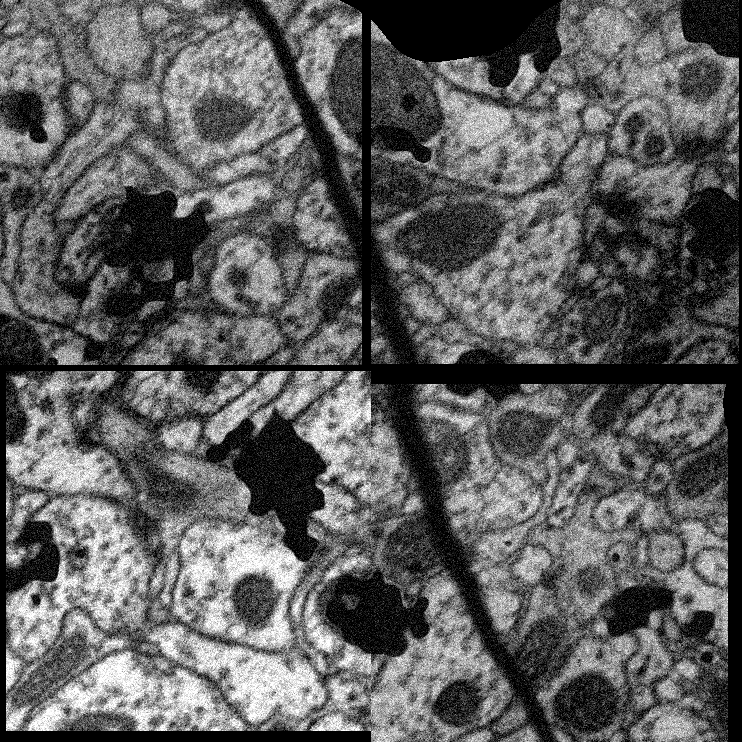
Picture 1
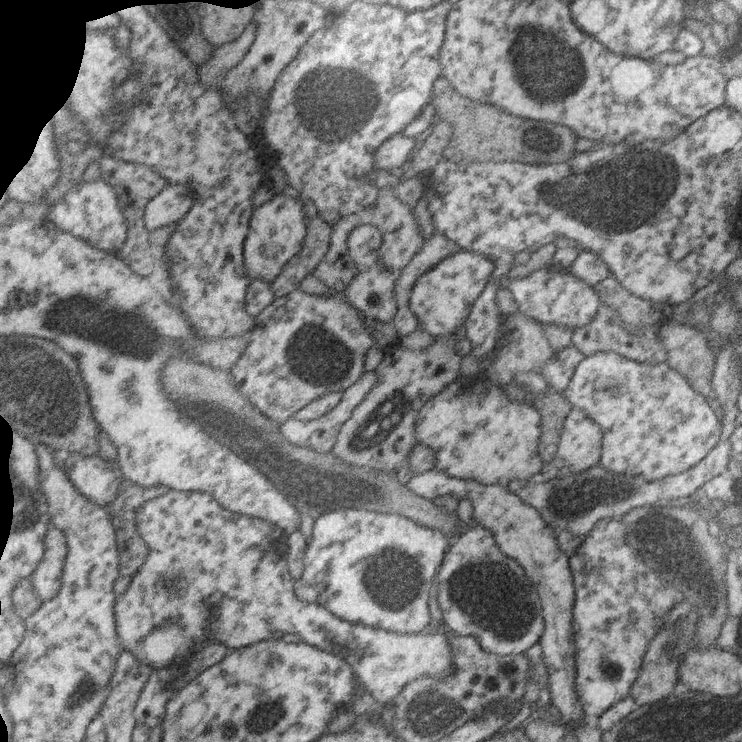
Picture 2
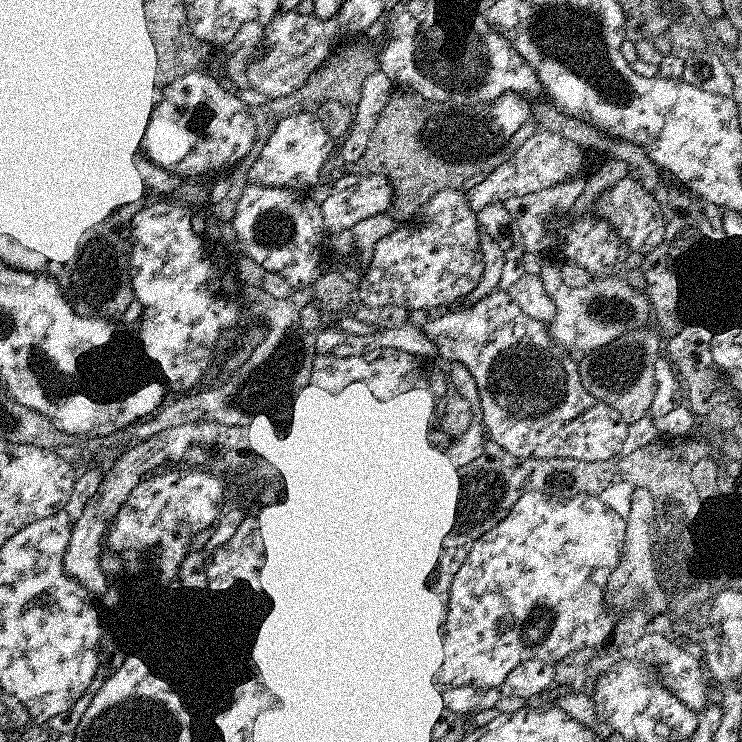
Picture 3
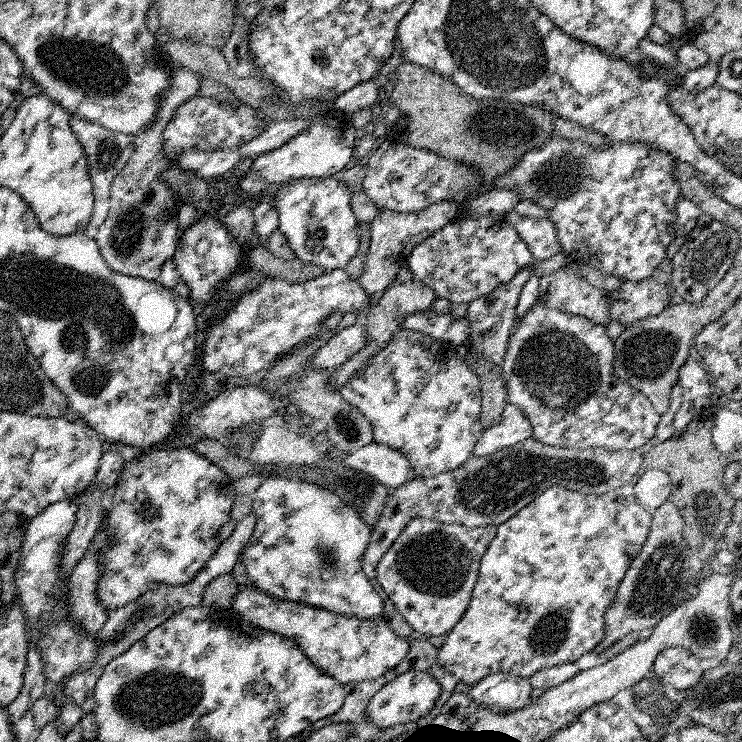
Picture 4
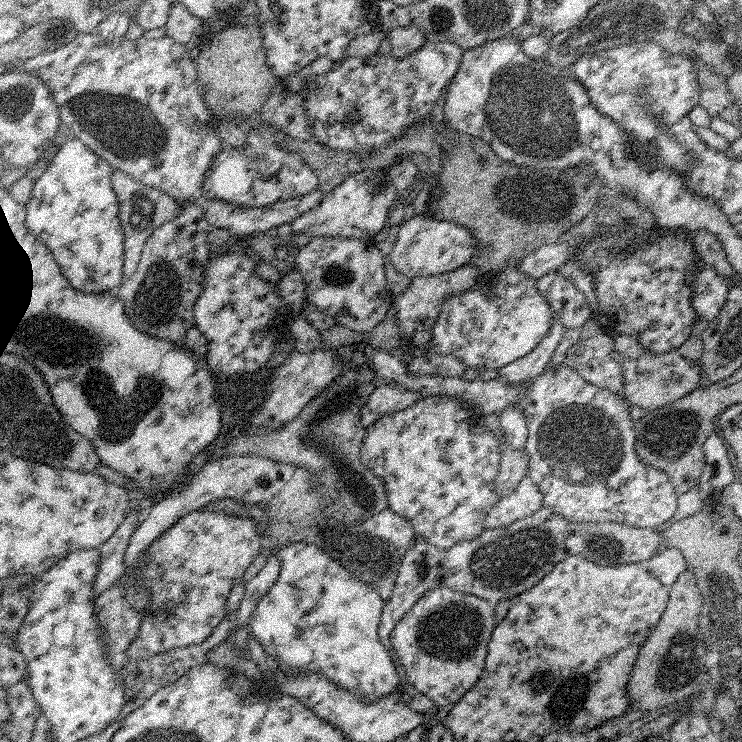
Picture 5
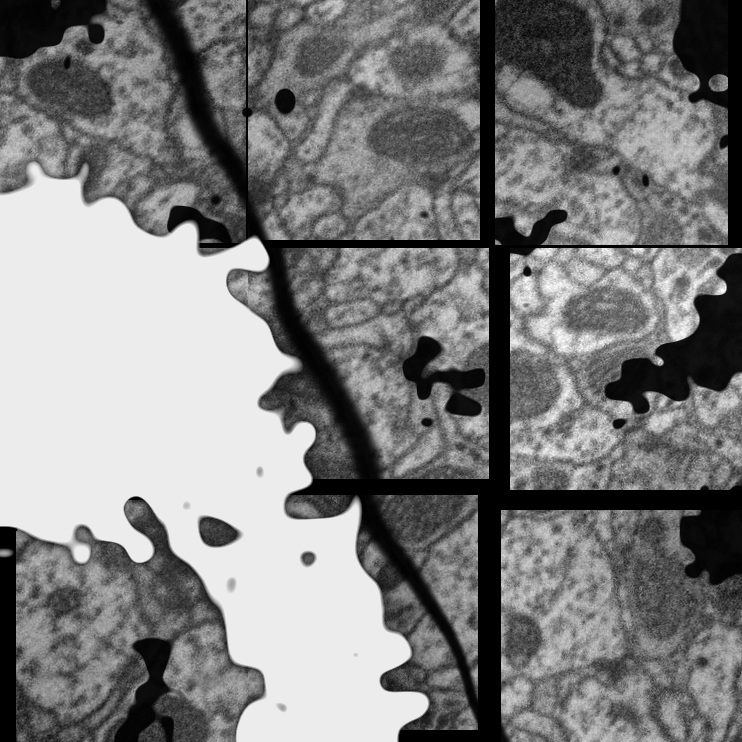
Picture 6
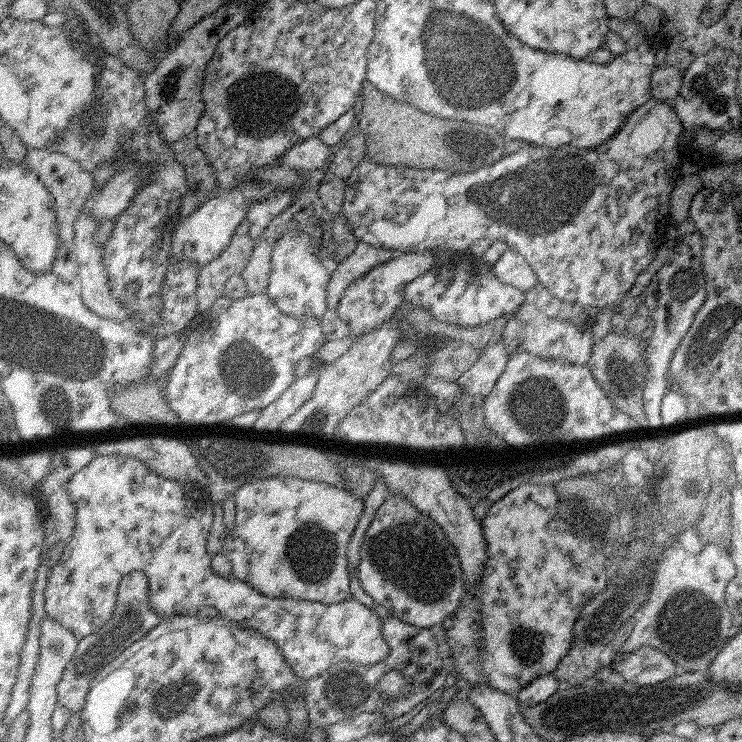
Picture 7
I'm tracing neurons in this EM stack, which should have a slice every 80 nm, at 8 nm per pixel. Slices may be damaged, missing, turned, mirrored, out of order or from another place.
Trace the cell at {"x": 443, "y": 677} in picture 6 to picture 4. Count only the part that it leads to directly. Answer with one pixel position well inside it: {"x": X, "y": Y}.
{"x": 504, "y": 693}

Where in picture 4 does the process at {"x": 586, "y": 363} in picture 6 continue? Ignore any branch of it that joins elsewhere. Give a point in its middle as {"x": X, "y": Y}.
{"x": 649, "y": 354}

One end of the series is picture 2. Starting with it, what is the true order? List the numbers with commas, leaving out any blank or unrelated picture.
2, 7, 1, 4, 5, 3, 6

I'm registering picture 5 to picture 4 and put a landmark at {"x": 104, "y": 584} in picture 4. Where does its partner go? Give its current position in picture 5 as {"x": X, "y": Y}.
{"x": 121, "y": 639}

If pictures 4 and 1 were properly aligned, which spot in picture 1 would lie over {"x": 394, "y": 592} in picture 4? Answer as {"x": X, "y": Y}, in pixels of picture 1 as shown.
{"x": 317, "y": 635}

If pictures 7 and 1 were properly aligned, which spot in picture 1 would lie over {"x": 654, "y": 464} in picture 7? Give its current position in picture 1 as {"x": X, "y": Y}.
{"x": 553, "y": 553}

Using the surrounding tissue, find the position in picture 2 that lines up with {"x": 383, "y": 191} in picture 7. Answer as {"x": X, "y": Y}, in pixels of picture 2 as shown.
{"x": 458, "y": 189}

